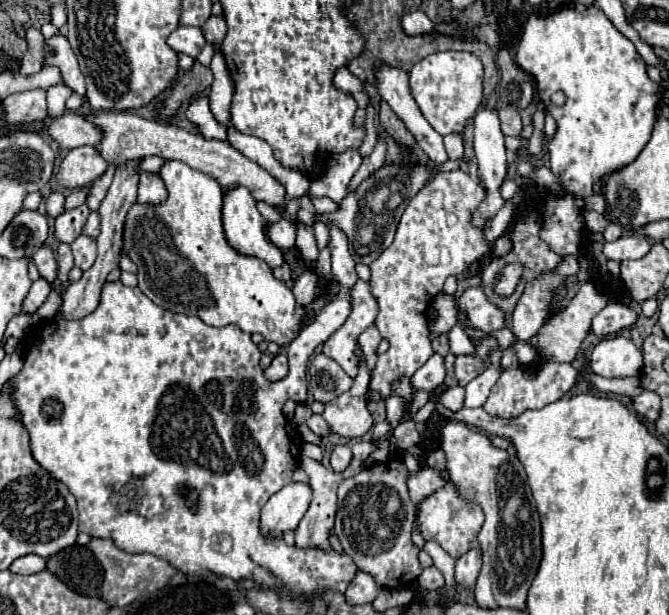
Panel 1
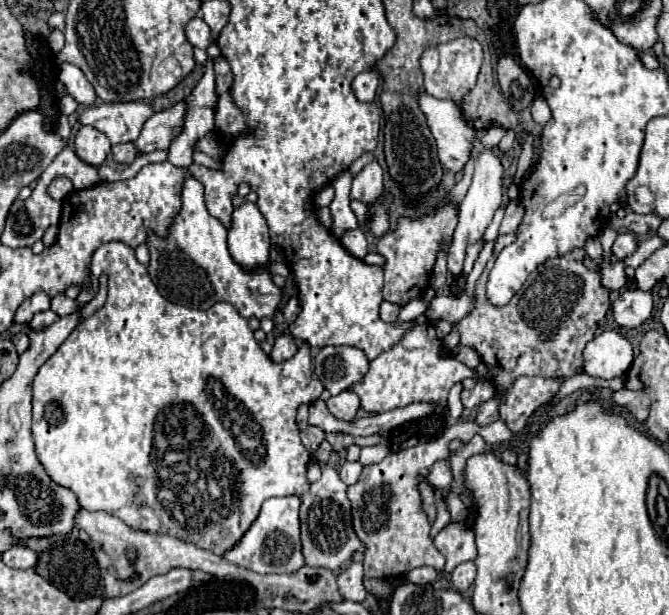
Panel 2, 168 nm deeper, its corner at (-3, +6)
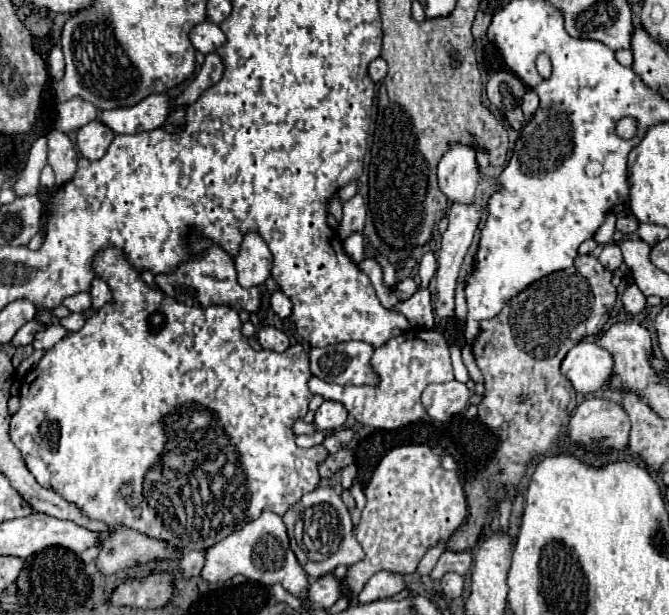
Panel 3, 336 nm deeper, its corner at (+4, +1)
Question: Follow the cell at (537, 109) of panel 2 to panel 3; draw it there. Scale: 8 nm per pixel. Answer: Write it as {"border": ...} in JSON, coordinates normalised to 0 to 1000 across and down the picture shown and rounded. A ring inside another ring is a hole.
{"border":[[[789,145],[783,154],[783,164],[780,164],[780,180],[786,190],[795,190],[801,177],[804,177],[804,154],[795,145]]]}

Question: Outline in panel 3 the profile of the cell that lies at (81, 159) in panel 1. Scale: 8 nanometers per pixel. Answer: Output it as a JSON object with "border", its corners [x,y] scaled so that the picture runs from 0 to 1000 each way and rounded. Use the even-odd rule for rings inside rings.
{"border":[[[143,193],[117,210],[114,236],[117,236],[117,246],[123,255],[143,262],[143,259],[155,255],[167,226],[170,226],[170,213]]]}

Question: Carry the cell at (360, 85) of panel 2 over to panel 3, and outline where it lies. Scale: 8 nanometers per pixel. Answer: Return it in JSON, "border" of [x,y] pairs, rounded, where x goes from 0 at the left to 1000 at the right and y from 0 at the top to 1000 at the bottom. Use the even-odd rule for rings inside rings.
{"border":[[[571,93],[559,96],[559,99],[553,102],[553,112],[550,112],[550,119],[553,119],[553,125],[556,125],[556,132],[559,132],[559,135],[571,132],[571,128],[577,125],[577,119],[580,119],[580,106],[577,106],[577,99],[574,99]]]}

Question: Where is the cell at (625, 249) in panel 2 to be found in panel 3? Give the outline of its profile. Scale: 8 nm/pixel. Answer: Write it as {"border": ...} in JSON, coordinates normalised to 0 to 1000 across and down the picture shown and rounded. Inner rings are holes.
{"border":[[[912,395],[912,398],[903,398],[900,411],[897,411],[897,428],[903,431],[903,437],[909,441],[918,441],[930,431],[930,408],[921,395]]]}

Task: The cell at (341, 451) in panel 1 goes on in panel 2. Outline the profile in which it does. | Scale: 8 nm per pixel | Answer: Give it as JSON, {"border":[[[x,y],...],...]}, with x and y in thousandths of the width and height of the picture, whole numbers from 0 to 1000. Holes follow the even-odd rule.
{"border":[[[516,751],[516,754],[510,754],[510,761],[507,761],[507,774],[510,774],[510,780],[516,784],[516,787],[531,787],[534,784],[534,777],[537,777],[537,771],[540,771],[540,754],[537,751]]]}

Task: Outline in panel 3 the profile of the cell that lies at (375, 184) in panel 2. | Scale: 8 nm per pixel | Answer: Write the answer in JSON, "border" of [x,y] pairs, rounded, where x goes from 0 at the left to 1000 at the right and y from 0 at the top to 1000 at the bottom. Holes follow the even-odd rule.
{"border":[[[538,317],[526,320],[523,327],[514,330],[514,350],[511,350],[511,359],[505,366],[505,382],[508,389],[517,389],[523,385],[526,379],[541,379],[544,372],[544,356],[547,356],[547,333],[541,327]]]}

